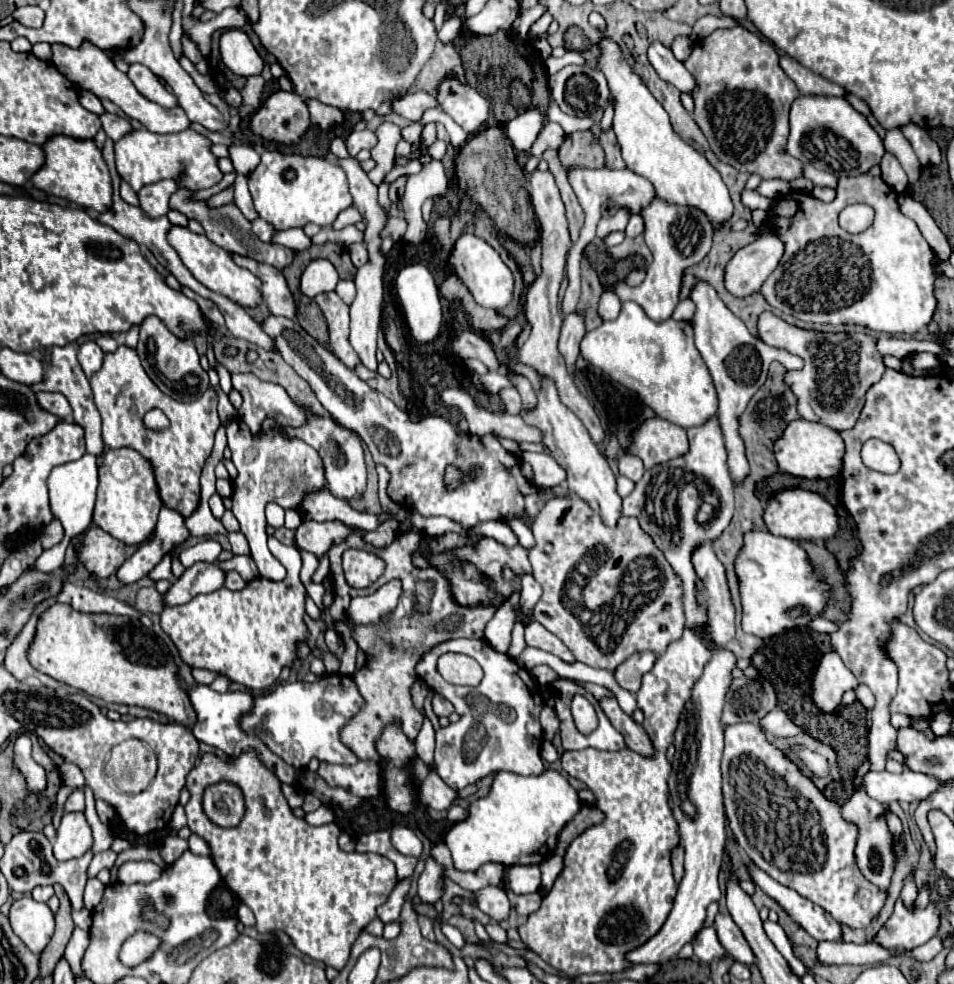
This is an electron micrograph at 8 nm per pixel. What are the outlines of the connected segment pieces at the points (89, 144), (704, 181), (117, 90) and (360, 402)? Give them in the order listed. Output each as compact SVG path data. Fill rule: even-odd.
M55 136L43 144L43 152L47 156L45 166L33 174L31 182L35 188L65 198L69 202L79 204L81 208L91 208L95 212L111 210L111 176L107 164L101 156L101 150L95 146L93 140L75 140L69 136Z
M603 38L597 64L609 82L611 100L615 102L613 130L617 134L625 166L647 178L655 186L657 196L665 198L665 202L673 202L677 206L693 206L707 214L715 230L723 228L725 222L733 216L733 202L719 172L707 162L705 156L701 156L695 148L679 138L669 122L667 112L623 60L615 42Z
M83 42L81 48L77 48L77 50L61 46L61 44L53 44L51 50L53 50L53 66L57 70L61 70L61 74L65 74L65 78L69 78L79 90L89 90L89 92L93 92L99 98L111 100L129 118L139 120L143 124L143 128L147 128L149 132L155 132L155 134L177 134L177 132L189 128L191 122L189 122L187 114L179 106L169 110L169 108L163 108L163 106L151 102L151 100L147 100L145 96L141 96L137 92L137 88L133 86L133 82L129 80L129 76L115 68L115 64L109 58L109 54L99 50L99 48L95 48L93 44Z
M269 316L263 324L263 330L275 340L283 360L293 366L293 370L313 388L323 408L343 428L357 432L367 444L373 462L387 468L387 494L395 504L413 508L423 516L447 516L471 530L469 538L479 542L481 536L473 532L477 522L501 520L509 524L513 518L519 518L523 524L531 526L541 506L555 496L551 488L537 490L537 486L531 486L531 482L521 474L519 456L515 458L509 454L495 436L461 432L455 424L443 420L441 416L427 416L421 422L413 422L405 410L399 410L389 398L369 388L333 352L311 338L297 324L297 320ZM449 464L461 466L463 470L481 468L483 474L473 482L459 486L457 490L445 490L443 474Z

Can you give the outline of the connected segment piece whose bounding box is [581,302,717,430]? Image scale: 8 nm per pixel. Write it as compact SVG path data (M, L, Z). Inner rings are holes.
M623 302L623 316L603 322L599 328L585 334L581 354L611 380L639 394L661 418L685 430L703 426L717 414L713 378L709 378L709 370L693 344L693 328L689 322L675 322L669 318L655 324L639 304Z

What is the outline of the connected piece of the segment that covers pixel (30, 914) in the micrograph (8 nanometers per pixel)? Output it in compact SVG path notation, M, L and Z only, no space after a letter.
M29 894L15 900L9 912L13 932L33 954L41 954L55 930L55 914L47 904L35 902Z

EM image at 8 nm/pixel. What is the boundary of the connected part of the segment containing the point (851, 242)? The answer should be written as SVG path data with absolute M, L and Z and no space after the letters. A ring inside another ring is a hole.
M861 174L855 178L839 178L837 196L829 204L815 200L811 194L791 192L783 196L777 202L777 206L769 212L753 210L753 222L757 226L769 222L777 230L779 238L785 242L783 262L779 262L769 280L761 286L761 294L773 308L779 308L785 314L793 314L795 318L805 322L819 322L833 326L857 324L885 334L915 336L921 328L925 328L931 322L933 312L937 310L937 298L935 298L937 272L931 266L933 250L921 236L917 224L901 214L897 204L897 192L891 186L887 186L881 178L875 178L871 174ZM857 202L875 208L875 222L863 234L849 234L841 230L841 226L837 224L837 216L845 206ZM791 204L799 204L793 214Z

